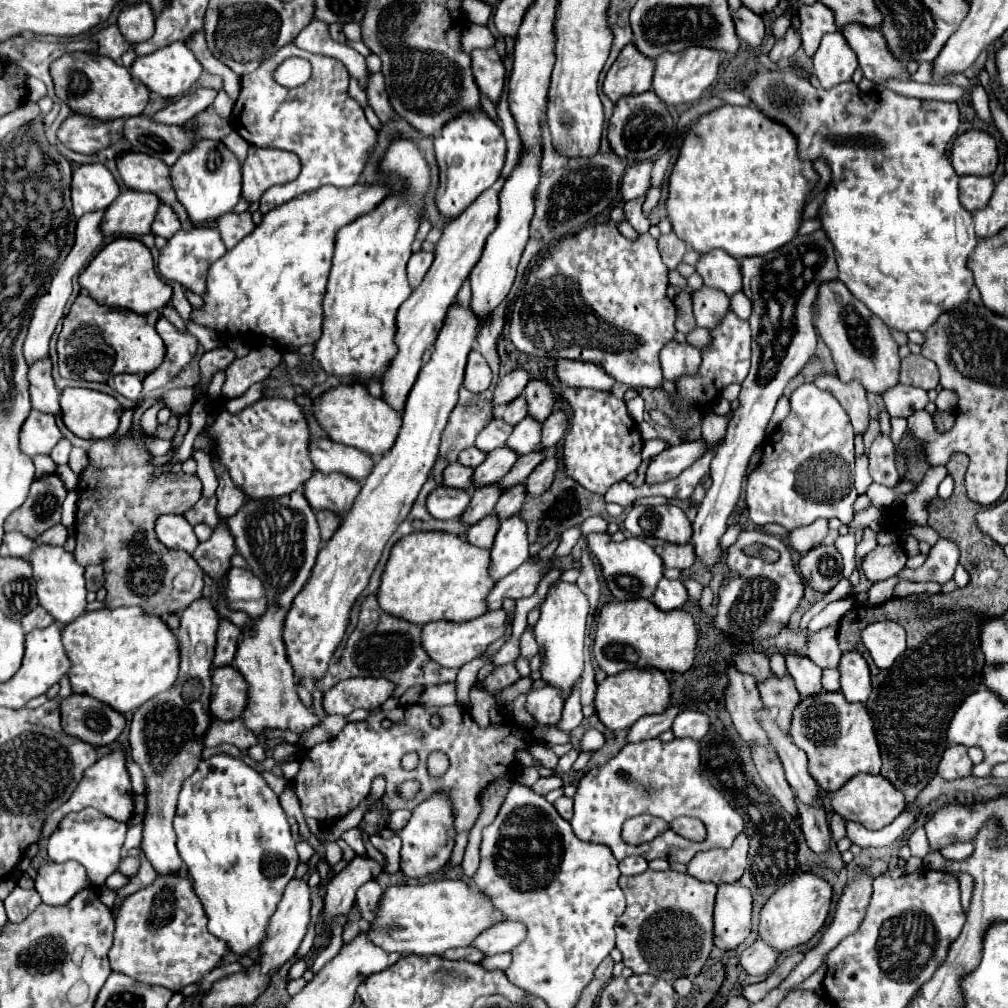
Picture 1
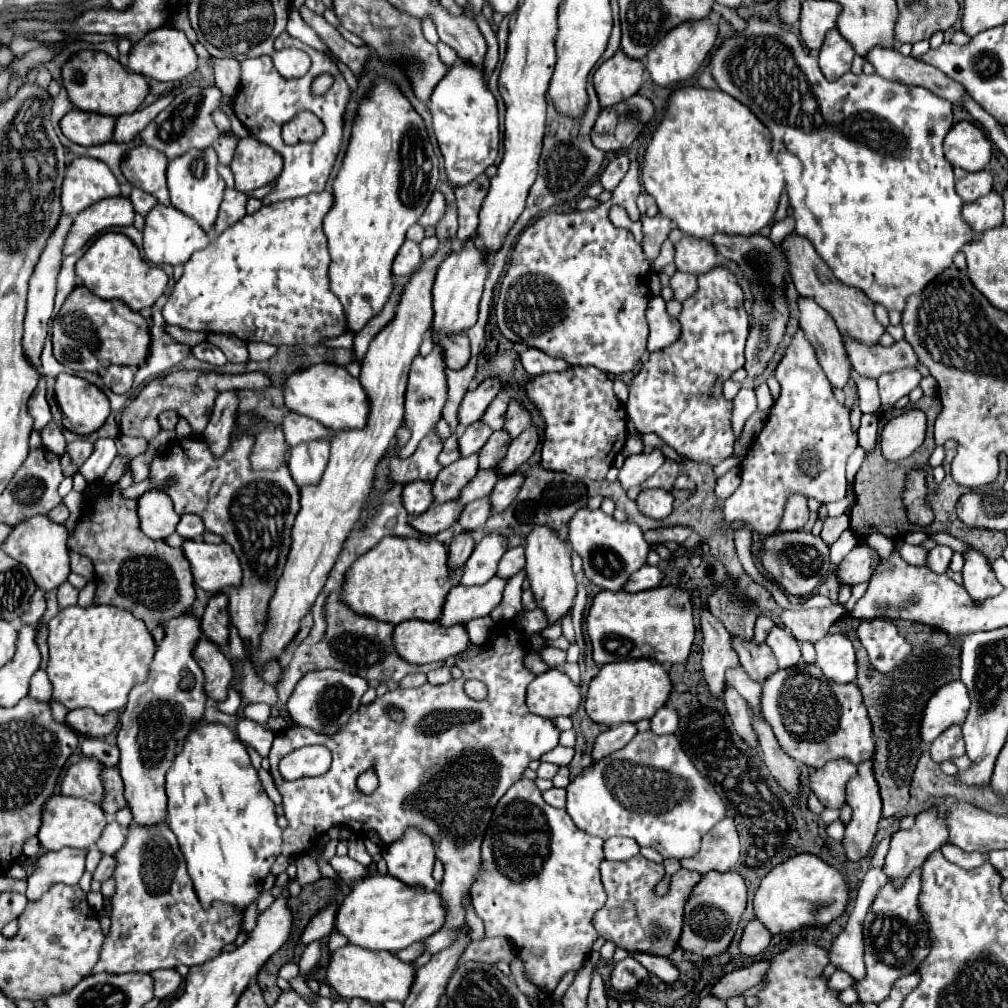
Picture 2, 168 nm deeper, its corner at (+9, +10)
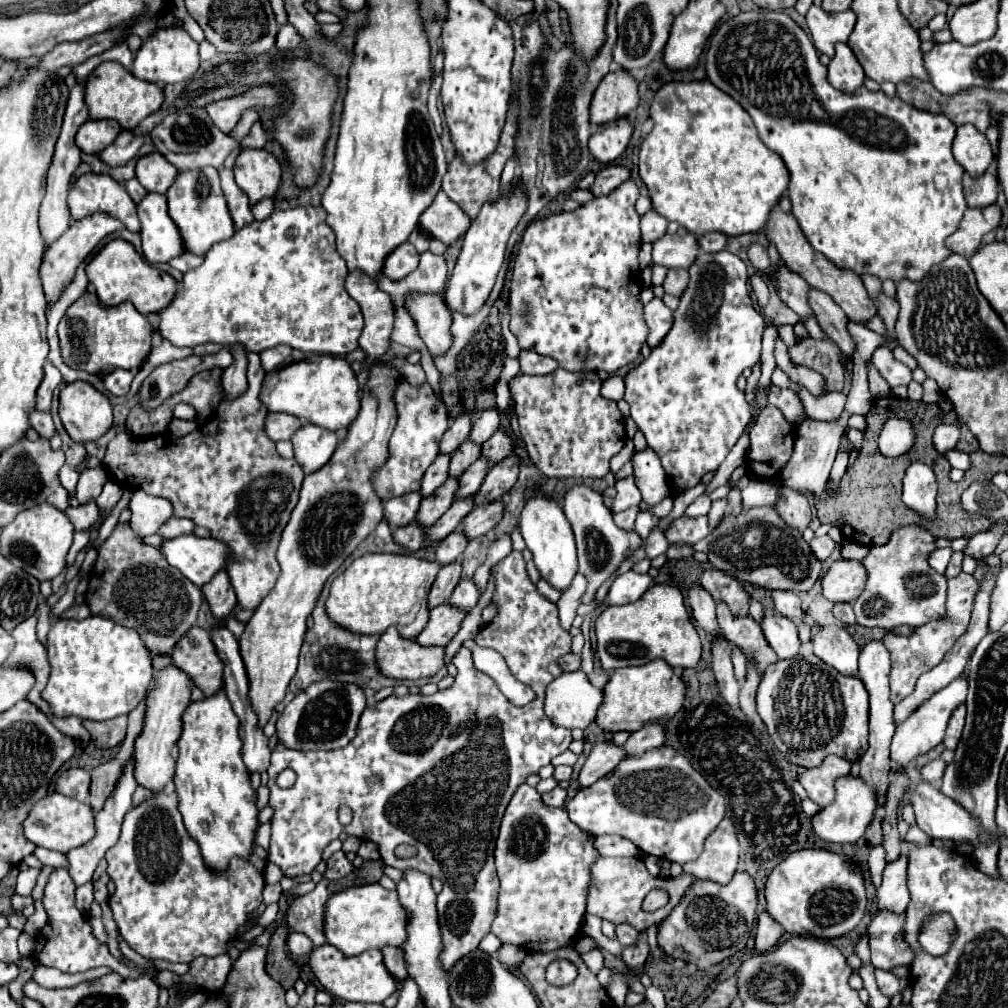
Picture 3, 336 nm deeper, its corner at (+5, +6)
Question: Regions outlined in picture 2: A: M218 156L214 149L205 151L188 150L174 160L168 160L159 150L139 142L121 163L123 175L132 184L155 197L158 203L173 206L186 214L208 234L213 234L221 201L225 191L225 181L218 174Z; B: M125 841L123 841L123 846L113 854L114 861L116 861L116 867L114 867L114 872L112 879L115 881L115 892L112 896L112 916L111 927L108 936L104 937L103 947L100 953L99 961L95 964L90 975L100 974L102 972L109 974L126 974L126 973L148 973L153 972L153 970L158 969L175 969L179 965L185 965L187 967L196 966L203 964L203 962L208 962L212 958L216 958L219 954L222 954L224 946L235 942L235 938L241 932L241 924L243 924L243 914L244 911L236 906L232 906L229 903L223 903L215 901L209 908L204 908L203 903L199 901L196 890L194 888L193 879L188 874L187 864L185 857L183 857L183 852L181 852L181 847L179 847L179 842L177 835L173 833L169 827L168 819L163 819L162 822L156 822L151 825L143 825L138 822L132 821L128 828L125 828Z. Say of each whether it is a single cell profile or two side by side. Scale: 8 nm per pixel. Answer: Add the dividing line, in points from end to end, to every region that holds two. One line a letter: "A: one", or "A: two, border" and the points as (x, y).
A: two, border (169, 161), (165, 169), (165, 182), (170, 204)
B: one

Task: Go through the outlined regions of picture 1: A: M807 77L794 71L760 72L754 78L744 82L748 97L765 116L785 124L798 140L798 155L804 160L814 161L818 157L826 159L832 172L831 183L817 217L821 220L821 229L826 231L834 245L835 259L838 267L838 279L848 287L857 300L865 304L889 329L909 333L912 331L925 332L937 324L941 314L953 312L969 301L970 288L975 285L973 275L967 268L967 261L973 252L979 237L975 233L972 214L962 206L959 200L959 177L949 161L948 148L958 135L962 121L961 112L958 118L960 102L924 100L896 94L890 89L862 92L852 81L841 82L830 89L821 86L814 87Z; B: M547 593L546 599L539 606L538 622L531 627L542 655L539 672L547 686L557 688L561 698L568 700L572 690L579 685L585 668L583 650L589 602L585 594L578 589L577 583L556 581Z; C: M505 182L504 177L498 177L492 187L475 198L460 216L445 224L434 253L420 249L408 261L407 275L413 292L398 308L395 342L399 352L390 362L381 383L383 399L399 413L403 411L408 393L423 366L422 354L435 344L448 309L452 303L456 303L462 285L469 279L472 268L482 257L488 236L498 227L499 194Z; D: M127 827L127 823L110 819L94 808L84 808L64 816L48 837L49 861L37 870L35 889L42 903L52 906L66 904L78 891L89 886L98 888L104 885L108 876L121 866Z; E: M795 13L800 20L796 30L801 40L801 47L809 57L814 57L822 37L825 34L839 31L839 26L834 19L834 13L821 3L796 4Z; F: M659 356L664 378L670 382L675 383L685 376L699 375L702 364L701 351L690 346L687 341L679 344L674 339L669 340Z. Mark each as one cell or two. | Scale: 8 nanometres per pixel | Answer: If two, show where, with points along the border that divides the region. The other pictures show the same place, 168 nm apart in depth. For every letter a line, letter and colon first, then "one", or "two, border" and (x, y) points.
A: one
B: one
C: two, border (433, 253), (434, 258), (428, 271), (422, 281), (413, 289)
D: two, border (49, 861), (61, 863), (74, 860), (78, 862), (85, 869), (86, 877), (91, 885)
E: one
F: one

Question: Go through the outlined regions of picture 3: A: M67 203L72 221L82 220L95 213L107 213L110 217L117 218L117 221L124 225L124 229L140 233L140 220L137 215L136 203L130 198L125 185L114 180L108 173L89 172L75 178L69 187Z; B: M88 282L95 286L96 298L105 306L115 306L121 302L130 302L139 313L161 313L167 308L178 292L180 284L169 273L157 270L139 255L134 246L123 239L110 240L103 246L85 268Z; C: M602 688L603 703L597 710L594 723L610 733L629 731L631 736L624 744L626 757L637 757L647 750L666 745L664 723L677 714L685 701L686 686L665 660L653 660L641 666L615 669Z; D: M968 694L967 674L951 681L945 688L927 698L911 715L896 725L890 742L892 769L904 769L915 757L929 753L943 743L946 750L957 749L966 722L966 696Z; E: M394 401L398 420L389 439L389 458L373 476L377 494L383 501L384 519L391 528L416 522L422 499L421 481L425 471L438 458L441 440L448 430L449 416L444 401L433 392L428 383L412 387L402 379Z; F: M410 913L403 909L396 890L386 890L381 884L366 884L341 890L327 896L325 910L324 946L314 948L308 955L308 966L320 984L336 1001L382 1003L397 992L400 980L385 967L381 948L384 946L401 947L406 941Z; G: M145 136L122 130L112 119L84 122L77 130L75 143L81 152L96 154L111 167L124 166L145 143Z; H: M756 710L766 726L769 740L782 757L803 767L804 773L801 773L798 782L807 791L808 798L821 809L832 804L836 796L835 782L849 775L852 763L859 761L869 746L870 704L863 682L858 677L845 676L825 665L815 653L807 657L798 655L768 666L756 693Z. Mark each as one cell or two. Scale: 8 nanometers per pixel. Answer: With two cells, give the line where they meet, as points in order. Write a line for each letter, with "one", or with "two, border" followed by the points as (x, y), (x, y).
A: one
B: one
C: two, border (663, 723), (659, 721), (644, 723), (631, 733)
D: two, border (963, 704), (961, 703), (950, 715), (941, 740), (942, 742)
E: two, border (419, 491), (409, 491), (390, 497), (383, 502)
F: two, border (326, 943), (334, 945), (346, 955), (357, 955), (373, 948), (380, 950)
G: two, border (122, 130), (110, 143), (98, 155)
H: two, border (851, 763), (845, 757), (829, 754), (818, 765), (804, 769)

